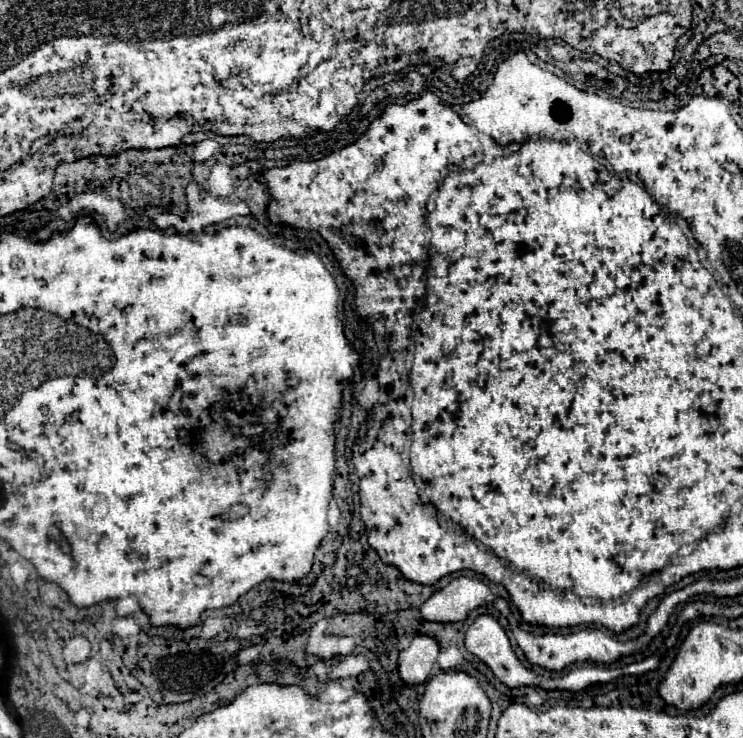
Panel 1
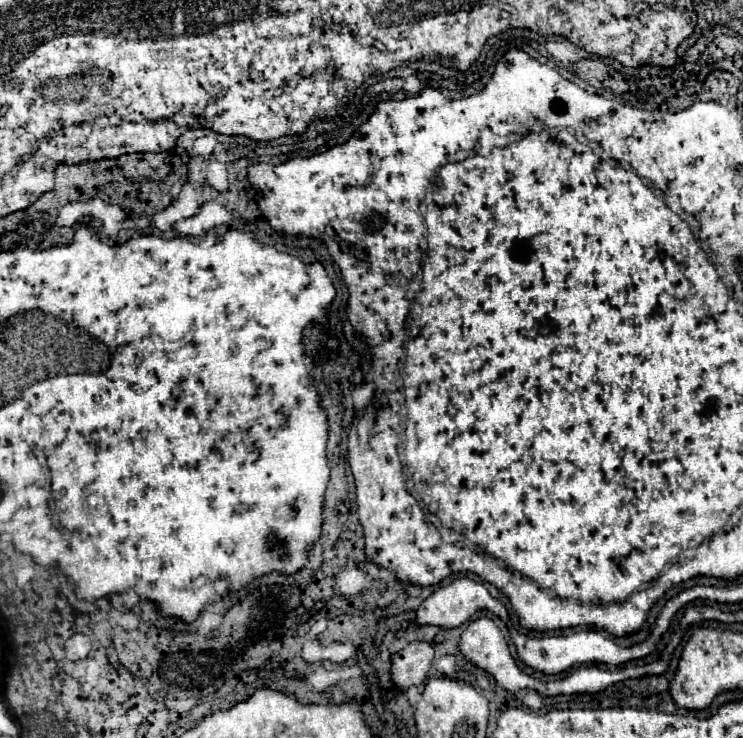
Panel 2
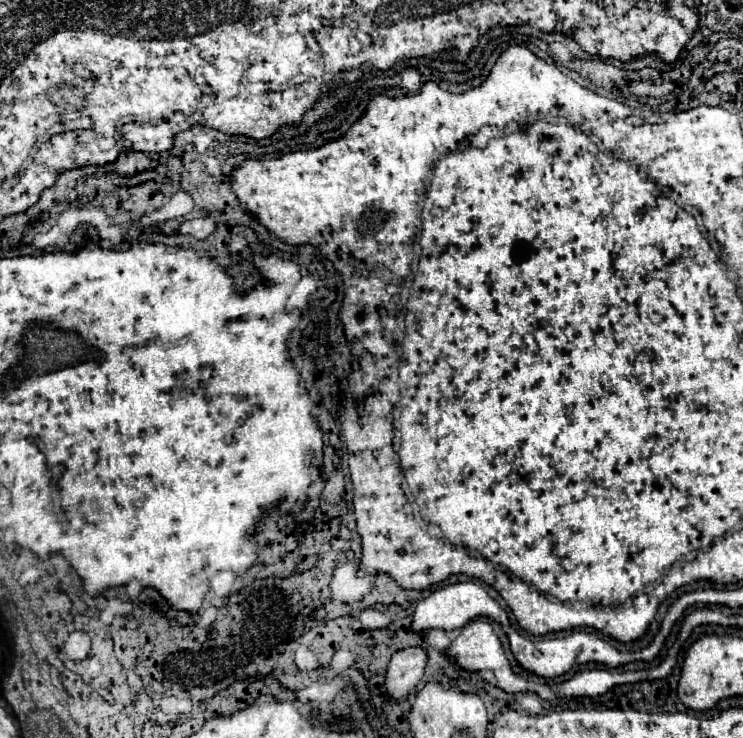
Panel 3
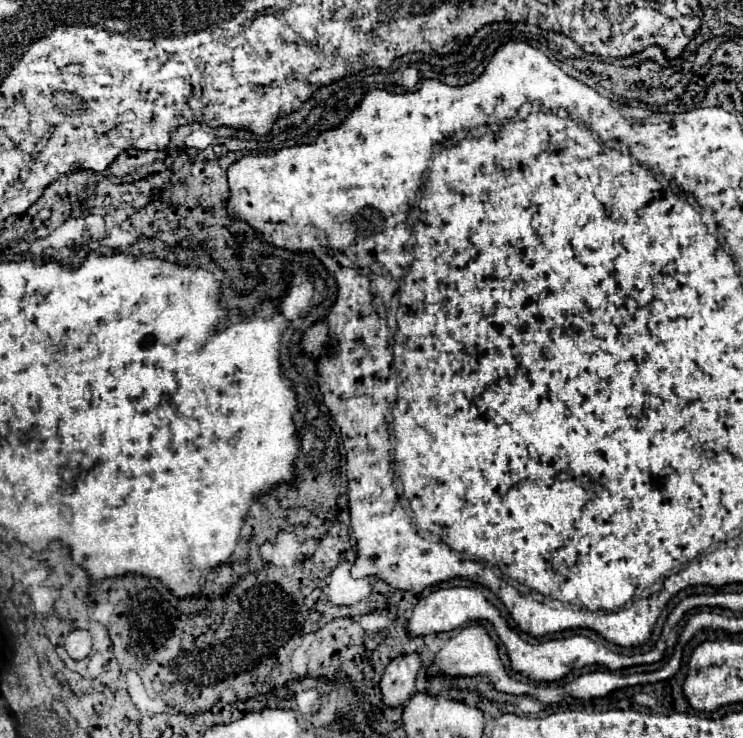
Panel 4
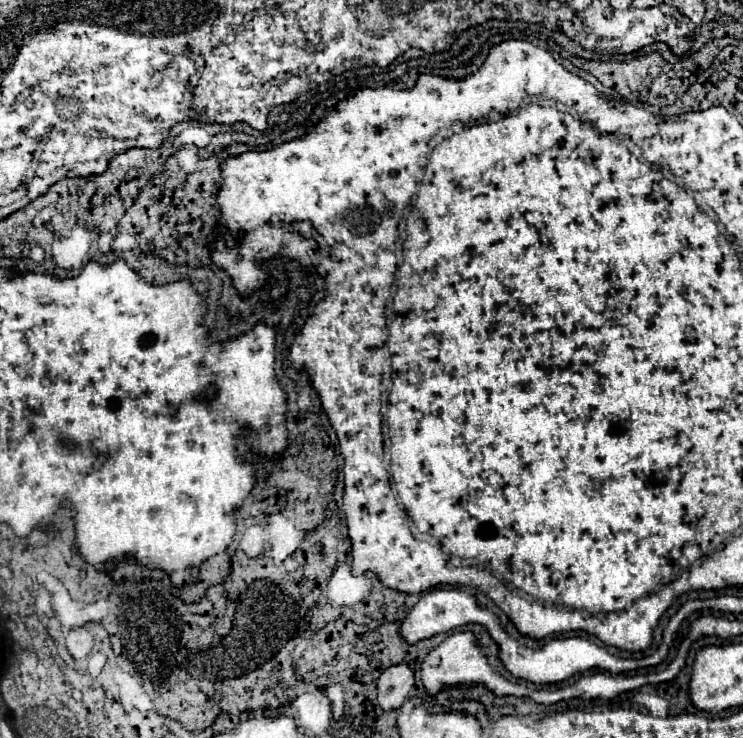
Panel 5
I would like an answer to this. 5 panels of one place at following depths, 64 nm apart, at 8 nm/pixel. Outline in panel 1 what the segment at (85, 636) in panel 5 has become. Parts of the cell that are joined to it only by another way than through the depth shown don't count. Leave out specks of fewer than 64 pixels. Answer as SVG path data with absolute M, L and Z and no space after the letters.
M74 636L64 646L64 660L66 664L84 662L90 656L90 642L84 636Z

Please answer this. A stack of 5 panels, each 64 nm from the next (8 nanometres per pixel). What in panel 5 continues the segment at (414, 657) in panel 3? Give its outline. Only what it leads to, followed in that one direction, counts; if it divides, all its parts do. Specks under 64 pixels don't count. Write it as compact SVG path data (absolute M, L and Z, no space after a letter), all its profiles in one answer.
M398 664L384 670L378 678L378 704L382 710L396 710L408 698L410 688L414 686L414 670L410 664Z

